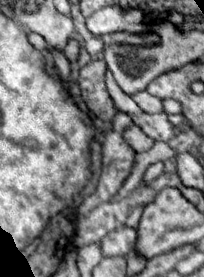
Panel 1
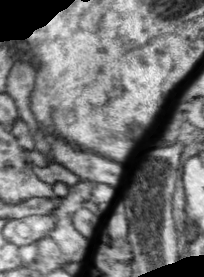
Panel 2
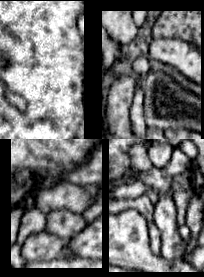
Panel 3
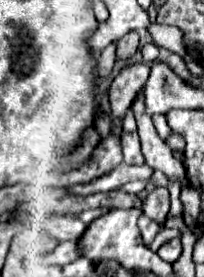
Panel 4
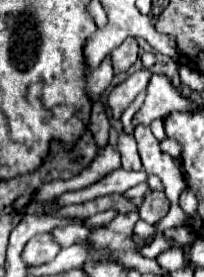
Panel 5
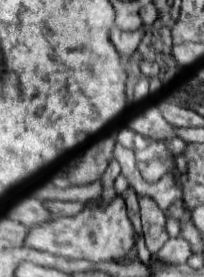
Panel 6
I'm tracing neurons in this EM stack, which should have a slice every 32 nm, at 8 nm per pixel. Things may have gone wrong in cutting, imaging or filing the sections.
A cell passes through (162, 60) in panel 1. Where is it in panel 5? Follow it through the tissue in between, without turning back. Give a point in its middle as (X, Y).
(163, 99)

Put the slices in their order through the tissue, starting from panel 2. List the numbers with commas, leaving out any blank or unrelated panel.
2, 6, 3, 1, 4, 5

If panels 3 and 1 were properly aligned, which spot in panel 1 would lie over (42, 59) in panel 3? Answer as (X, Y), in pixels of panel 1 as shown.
(24, 95)

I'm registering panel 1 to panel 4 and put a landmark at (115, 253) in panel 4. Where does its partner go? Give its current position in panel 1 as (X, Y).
(178, 233)

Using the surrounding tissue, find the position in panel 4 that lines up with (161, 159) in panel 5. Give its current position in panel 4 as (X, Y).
(163, 153)

